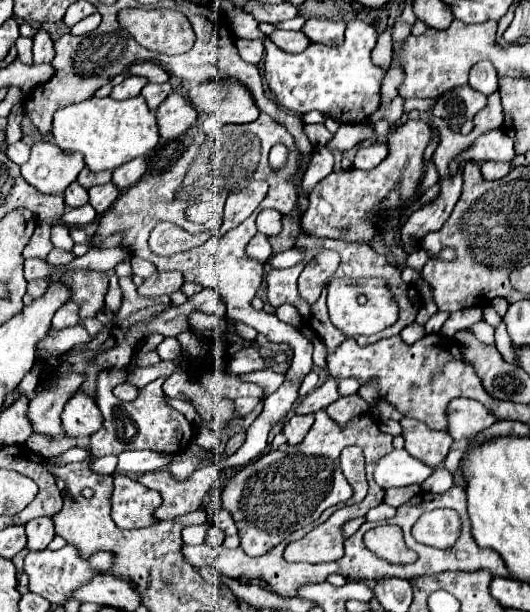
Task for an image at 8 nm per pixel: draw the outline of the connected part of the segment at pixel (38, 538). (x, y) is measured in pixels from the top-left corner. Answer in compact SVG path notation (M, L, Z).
M36 518L26 524L26 536L28 536L28 550L42 550L46 548L54 538L54 524L46 518Z

